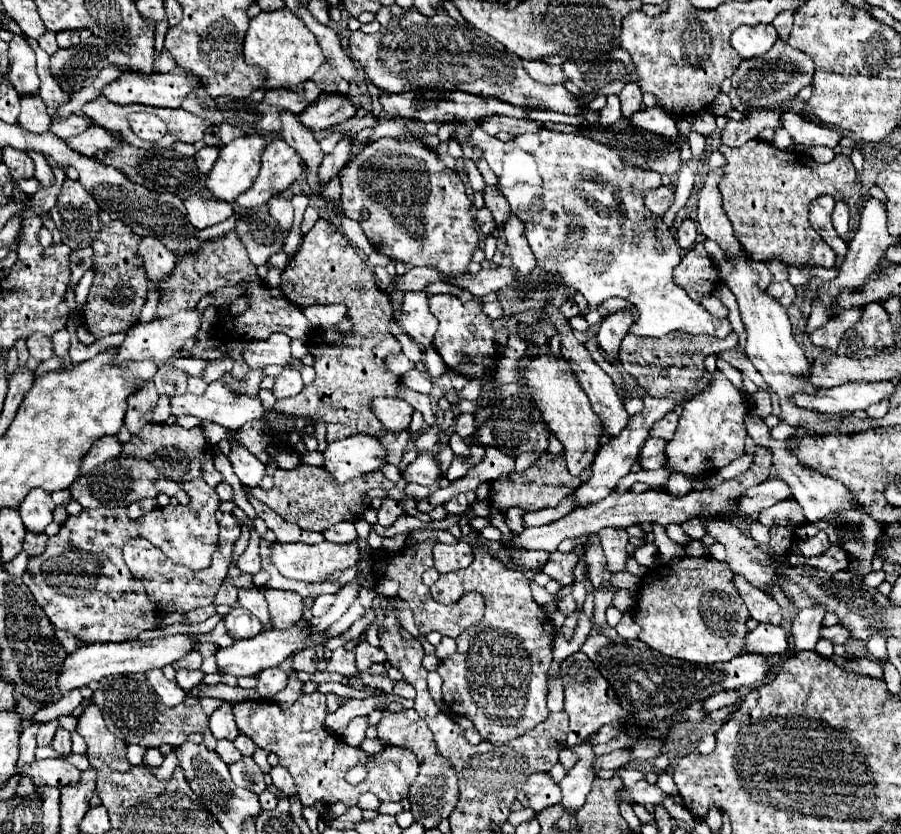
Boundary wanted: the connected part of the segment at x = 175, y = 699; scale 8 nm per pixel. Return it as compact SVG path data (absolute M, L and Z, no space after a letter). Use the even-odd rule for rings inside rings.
M154 669L152 673L146 673L148 681L152 683L152 687L156 689L156 693L160 695L162 703L166 707L176 707L186 699L186 691L182 687L178 687L174 681L168 681L160 669Z

